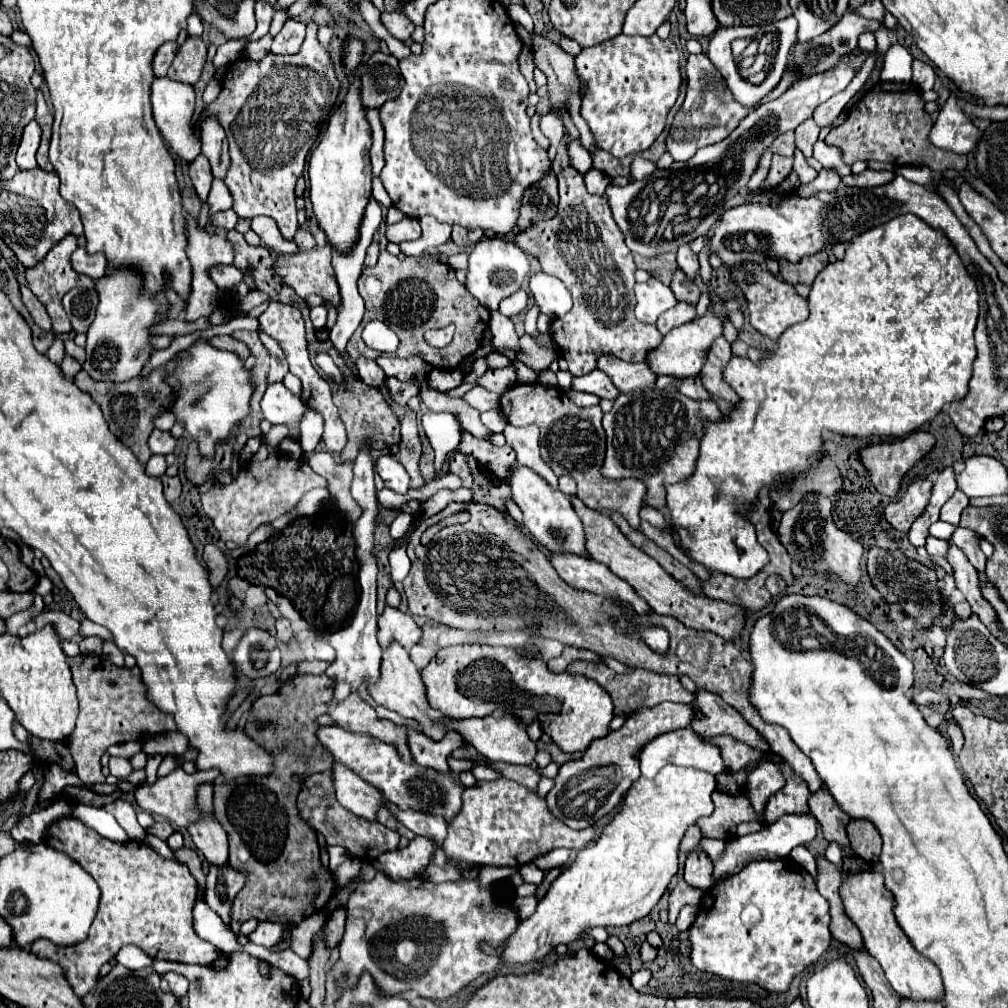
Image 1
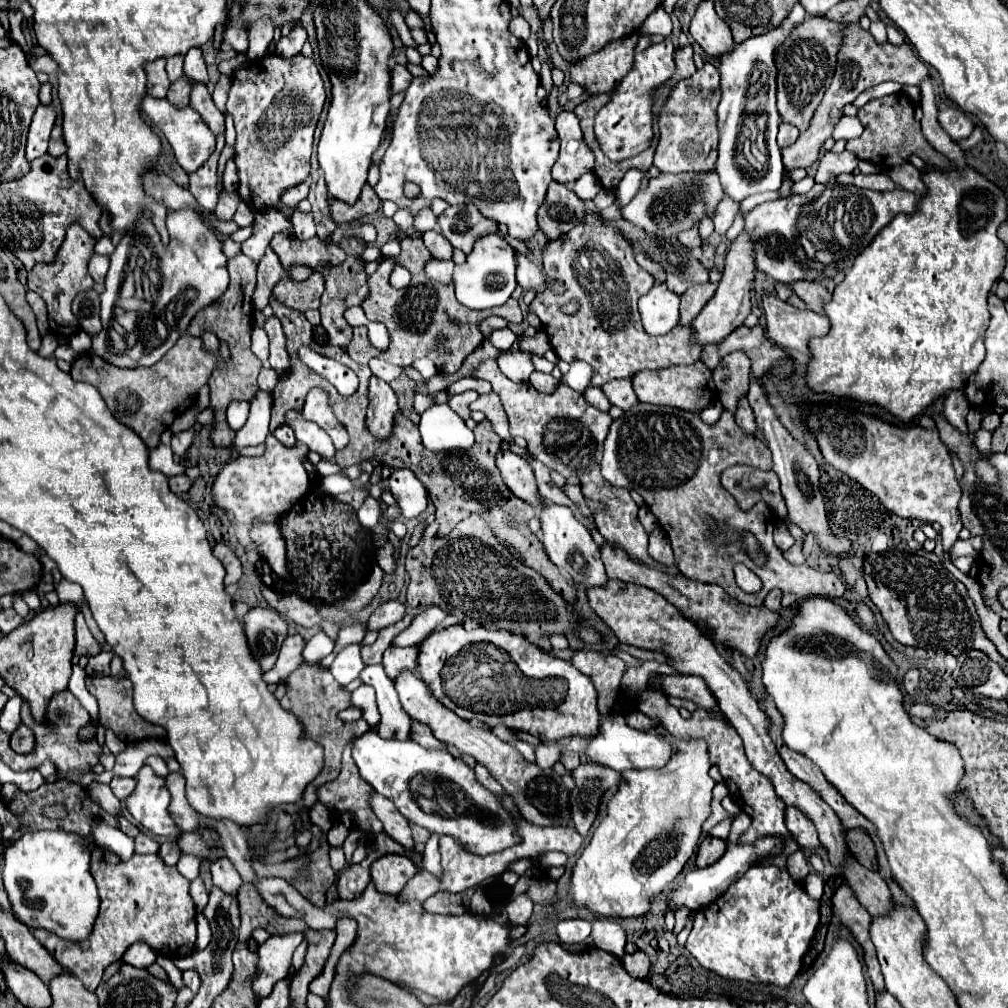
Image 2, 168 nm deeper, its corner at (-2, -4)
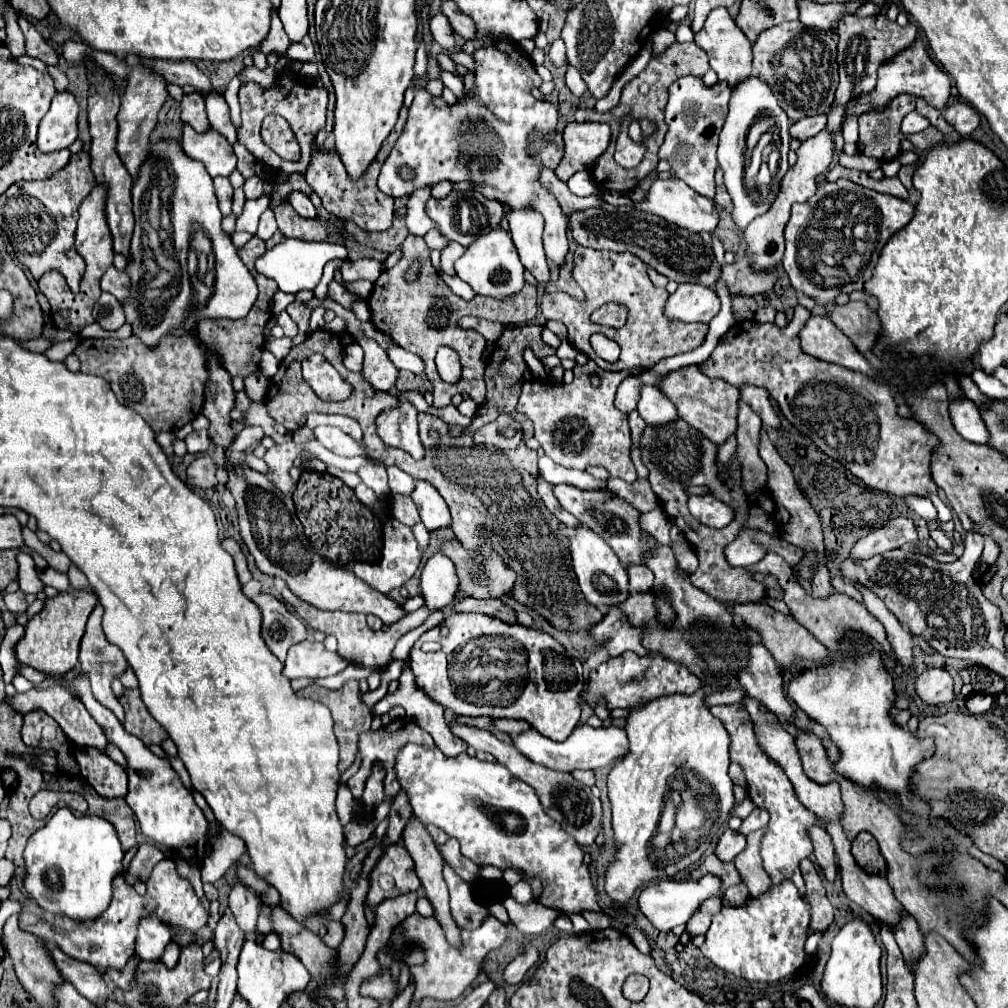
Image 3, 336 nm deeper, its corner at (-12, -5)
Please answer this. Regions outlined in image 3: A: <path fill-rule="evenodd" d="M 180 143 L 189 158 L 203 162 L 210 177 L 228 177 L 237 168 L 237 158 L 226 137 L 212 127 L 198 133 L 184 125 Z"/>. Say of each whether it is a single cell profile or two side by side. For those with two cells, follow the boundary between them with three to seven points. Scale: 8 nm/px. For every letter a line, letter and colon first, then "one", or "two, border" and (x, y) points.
A: one

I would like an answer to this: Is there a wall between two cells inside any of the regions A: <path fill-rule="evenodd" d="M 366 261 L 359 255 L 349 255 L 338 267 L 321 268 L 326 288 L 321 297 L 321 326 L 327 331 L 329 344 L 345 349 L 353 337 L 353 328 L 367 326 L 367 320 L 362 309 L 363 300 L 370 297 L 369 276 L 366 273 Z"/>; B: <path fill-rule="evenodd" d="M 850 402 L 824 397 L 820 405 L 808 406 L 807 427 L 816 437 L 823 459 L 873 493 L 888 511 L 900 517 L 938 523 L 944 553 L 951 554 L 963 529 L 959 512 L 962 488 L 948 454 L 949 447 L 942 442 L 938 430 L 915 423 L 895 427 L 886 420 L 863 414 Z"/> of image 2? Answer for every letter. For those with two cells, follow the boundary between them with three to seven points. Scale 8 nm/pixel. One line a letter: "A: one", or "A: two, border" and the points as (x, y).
A: two, border (360, 306), (350, 306), (343, 313), (343, 318), (352, 328)
B: one

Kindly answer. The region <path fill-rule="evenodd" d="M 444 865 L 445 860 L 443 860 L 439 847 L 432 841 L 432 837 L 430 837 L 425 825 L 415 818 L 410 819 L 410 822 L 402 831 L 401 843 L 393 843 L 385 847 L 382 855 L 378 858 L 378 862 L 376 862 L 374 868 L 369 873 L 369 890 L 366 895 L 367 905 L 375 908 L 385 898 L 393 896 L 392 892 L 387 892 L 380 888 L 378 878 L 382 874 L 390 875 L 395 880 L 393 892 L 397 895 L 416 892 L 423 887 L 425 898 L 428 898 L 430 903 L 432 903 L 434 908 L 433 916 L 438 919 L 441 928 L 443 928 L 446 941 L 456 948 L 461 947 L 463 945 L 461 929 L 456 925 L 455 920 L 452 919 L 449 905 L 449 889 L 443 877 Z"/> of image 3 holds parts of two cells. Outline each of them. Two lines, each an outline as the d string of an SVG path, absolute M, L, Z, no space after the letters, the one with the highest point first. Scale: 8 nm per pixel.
M415 818L410 819L410 822L408 822L404 831L402 831L401 844L406 847L412 857L412 861L414 861L416 874L421 882L421 887L423 887L425 891L425 898L428 898L430 903L432 903L432 907L434 908L433 916L438 919L441 928L443 928L446 941L448 941L451 946L456 948L461 947L463 945L461 929L456 925L455 920L452 919L449 905L449 889L443 877L445 860L443 860L439 847L432 841L432 837L430 837L425 825Z
M401 843L389 844L385 847L378 862L369 873L369 890L366 903L370 907L377 907L385 898L393 896L380 888L378 878L382 874L390 875L395 880L394 894L416 892L421 888L421 882L416 874L415 864L406 847Z

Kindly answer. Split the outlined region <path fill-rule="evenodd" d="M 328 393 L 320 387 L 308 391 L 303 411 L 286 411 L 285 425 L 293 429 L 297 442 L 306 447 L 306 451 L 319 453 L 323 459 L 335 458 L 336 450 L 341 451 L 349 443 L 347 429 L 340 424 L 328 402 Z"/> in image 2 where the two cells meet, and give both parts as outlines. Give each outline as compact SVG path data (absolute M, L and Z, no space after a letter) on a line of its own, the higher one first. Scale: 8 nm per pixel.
M312 387L308 391L304 403L303 417L306 420L318 424L321 429L330 436L334 448L341 451L349 443L347 429L340 424L328 402L328 393L320 387Z
M286 411L285 425L293 429L297 442L306 447L306 451L319 453L323 459L335 458L336 450L330 436L325 433L318 424L308 421L303 417L303 411Z

